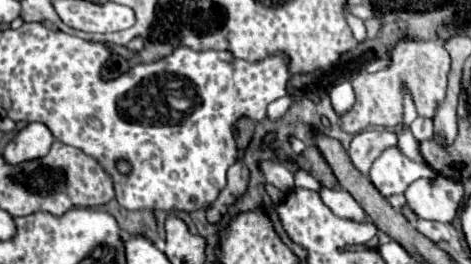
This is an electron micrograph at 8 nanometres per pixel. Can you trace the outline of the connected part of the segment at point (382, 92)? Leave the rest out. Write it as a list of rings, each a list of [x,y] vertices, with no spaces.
[[[399,39],[391,51],[391,65],[377,73],[361,73],[353,79],[353,89],[357,103],[351,111],[341,117],[343,131],[355,135],[371,125],[393,129],[401,125],[401,97],[403,87],[425,87],[413,95],[417,113],[421,117],[433,117],[437,105],[445,97],[449,75],[449,53],[443,49],[441,41],[415,41],[415,39]]]

